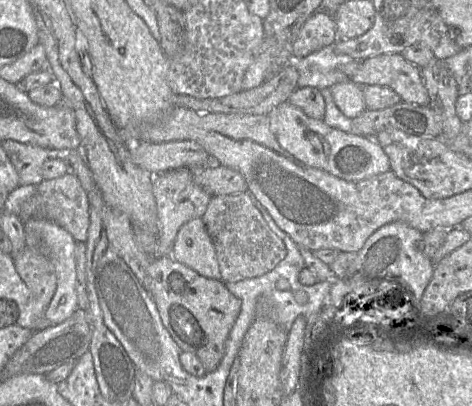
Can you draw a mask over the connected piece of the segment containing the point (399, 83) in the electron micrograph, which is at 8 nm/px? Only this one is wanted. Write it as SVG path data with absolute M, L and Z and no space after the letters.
M386 53L361 61L353 81L360 85L378 85L394 90L403 101L421 106L430 105L428 90L424 84L420 68L407 61L401 53Z

